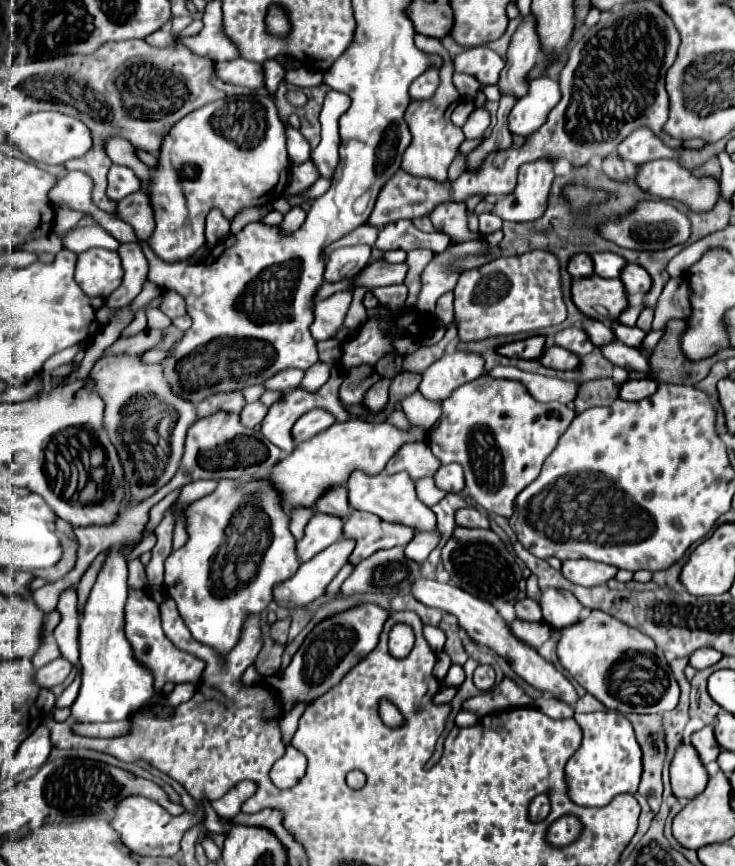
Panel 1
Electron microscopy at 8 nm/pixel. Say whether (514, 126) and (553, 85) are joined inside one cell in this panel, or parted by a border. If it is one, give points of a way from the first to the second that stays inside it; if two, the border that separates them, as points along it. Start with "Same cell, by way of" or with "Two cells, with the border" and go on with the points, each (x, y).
Same cell, by way of (519, 129)

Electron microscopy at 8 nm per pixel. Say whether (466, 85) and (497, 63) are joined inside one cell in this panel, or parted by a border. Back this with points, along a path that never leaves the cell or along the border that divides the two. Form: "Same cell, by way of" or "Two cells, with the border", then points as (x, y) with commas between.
Two cells, with the border (455, 70), (459, 71), (460, 73), (465, 73), (474, 76), (479, 81), (481, 88)

